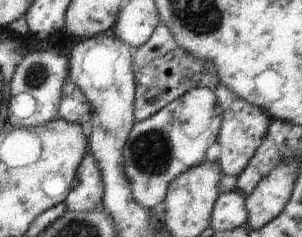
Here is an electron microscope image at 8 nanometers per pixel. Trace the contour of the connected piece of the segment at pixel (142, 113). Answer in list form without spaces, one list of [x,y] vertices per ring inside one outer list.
[[[159,24],[144,46],[135,48],[132,57],[132,70],[136,87],[134,116],[136,121],[143,121],[160,112],[165,106],[184,96],[189,90],[206,87],[215,91],[218,77],[212,67],[203,61],[197,61],[185,53],[169,33]]]

